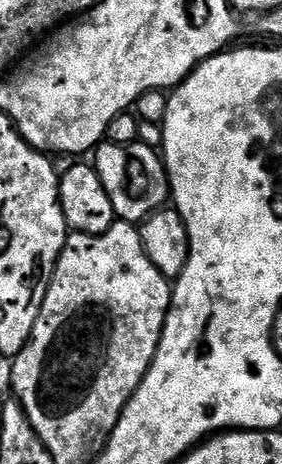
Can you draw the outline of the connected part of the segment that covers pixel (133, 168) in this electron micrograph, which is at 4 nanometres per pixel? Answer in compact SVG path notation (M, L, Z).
M104 140L94 150L93 164L97 175L101 175L101 183L113 202L113 211L118 220L141 223L168 204L171 180L167 177L167 166L163 164L162 156L149 146L142 143L118 145Z

